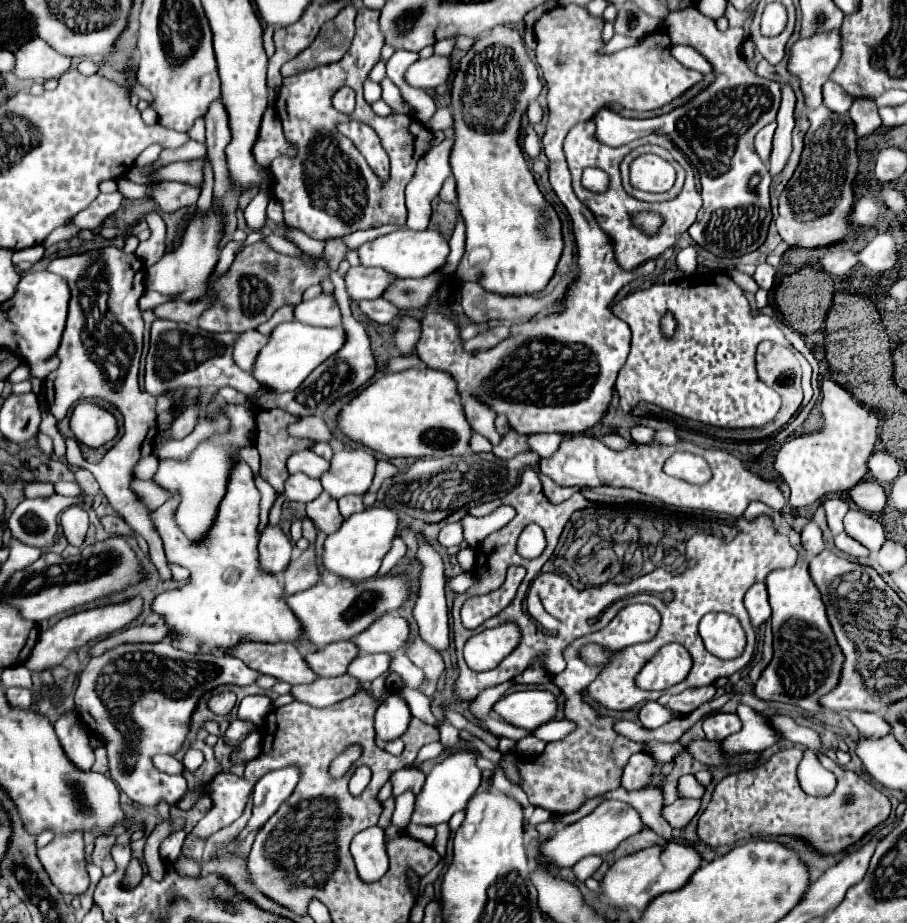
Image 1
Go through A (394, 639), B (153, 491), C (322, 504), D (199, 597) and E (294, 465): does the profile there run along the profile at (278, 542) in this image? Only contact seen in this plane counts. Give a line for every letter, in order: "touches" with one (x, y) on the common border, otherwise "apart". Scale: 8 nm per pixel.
A: apart
B: apart
C: apart
D: touches (259, 558)
E: apart

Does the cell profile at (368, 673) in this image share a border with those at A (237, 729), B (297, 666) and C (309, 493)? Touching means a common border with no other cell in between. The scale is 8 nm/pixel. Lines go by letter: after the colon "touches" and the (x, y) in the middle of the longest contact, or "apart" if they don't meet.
A: apart
B: apart
C: apart

